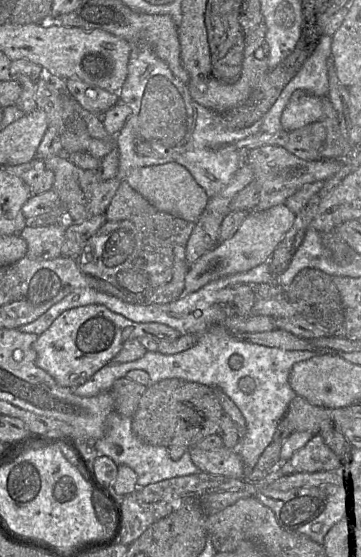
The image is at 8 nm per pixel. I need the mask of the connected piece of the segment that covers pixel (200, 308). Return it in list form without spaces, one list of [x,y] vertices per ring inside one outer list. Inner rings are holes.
[[[308,228],[287,269],[276,279],[273,277],[269,262],[265,261],[249,271],[213,280],[198,291],[184,294],[172,303],[163,305],[134,304],[92,288],[78,288],[51,306],[39,318],[17,329],[22,332],[40,335],[64,311],[80,306],[99,304],[134,322],[160,323],[178,330],[182,335],[195,335],[196,343],[190,349],[180,353],[166,355],[147,351],[143,357],[135,361],[110,362],[99,369],[85,384],[74,388],[73,391],[82,397],[92,397],[103,391],[111,391],[115,381],[126,377],[130,370],[146,371],[150,376],[151,385],[166,379],[182,379],[212,388],[219,388],[232,400],[245,419],[246,430],[239,441],[236,452],[247,469],[251,470],[256,465],[262,452],[272,441],[279,421],[285,416],[290,402],[296,396],[289,383],[292,366],[320,353],[319,351],[282,350],[262,346],[250,343],[230,333],[225,327],[225,321],[230,314],[227,306],[216,302],[216,293],[228,286],[242,284],[254,286],[266,283],[277,285],[280,288],[281,296],[281,288],[288,285],[300,270],[314,269],[322,274],[324,271],[331,276],[336,276],[336,271],[338,271],[336,269],[343,269],[344,263],[345,259],[337,260],[326,247],[321,233]],[[246,376],[251,377],[254,382],[254,389],[249,394],[243,393],[238,387],[239,380]]]

